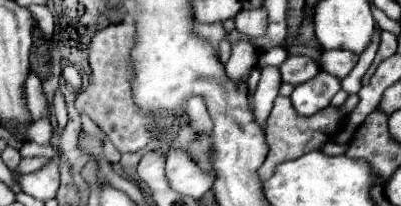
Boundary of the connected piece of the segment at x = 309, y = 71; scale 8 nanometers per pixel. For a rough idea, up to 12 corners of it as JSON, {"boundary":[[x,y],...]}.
{"boundary":[[289,55],[279,69],[283,81],[301,85],[319,73],[313,59]]}

